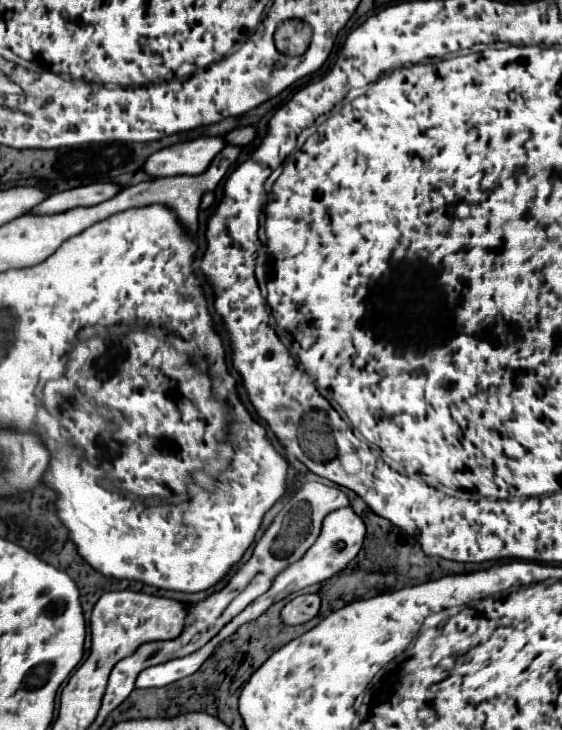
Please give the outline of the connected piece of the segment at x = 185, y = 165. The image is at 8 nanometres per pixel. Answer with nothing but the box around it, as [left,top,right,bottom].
[144,137,224,179]

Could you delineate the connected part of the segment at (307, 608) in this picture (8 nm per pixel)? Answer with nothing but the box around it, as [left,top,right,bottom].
[282,595,320,625]

